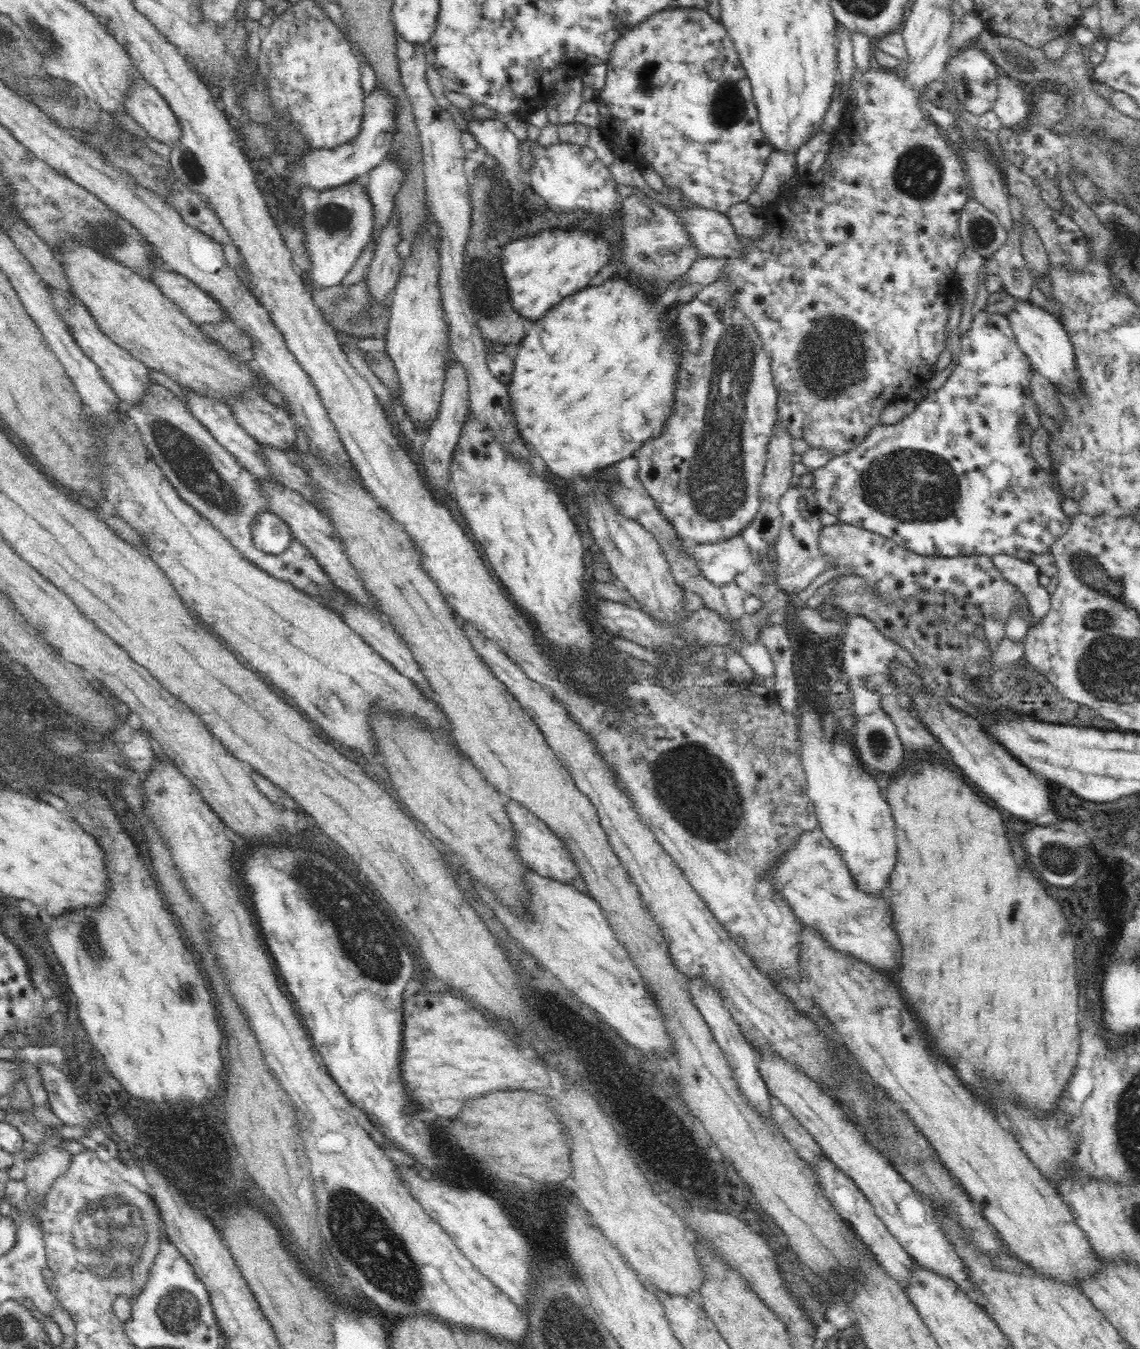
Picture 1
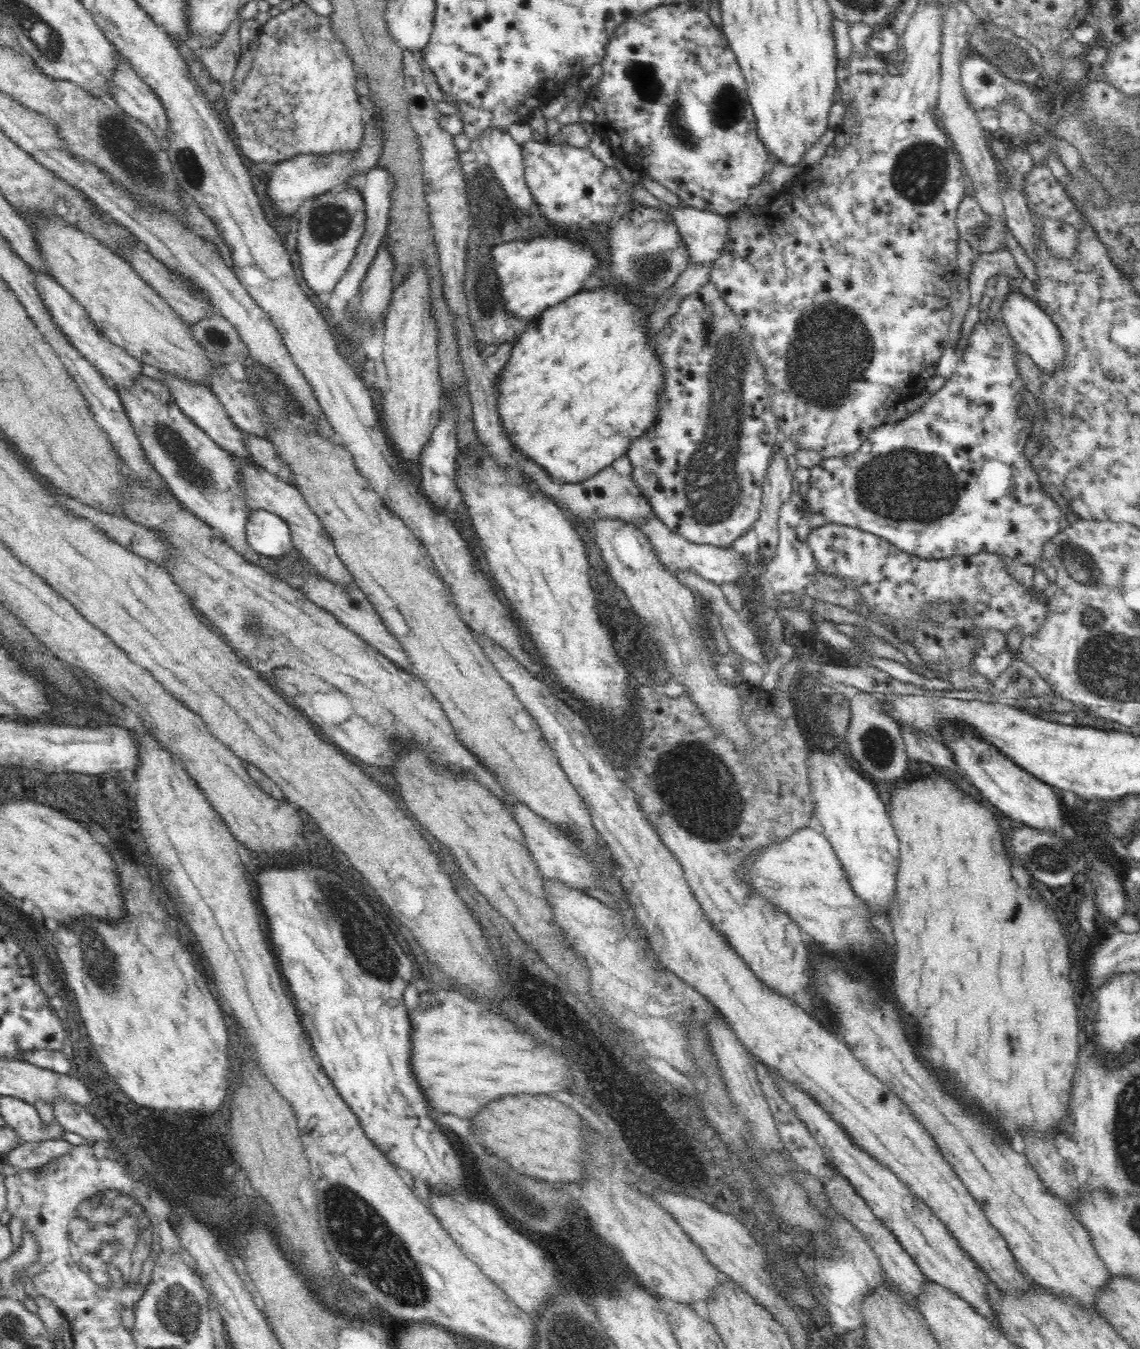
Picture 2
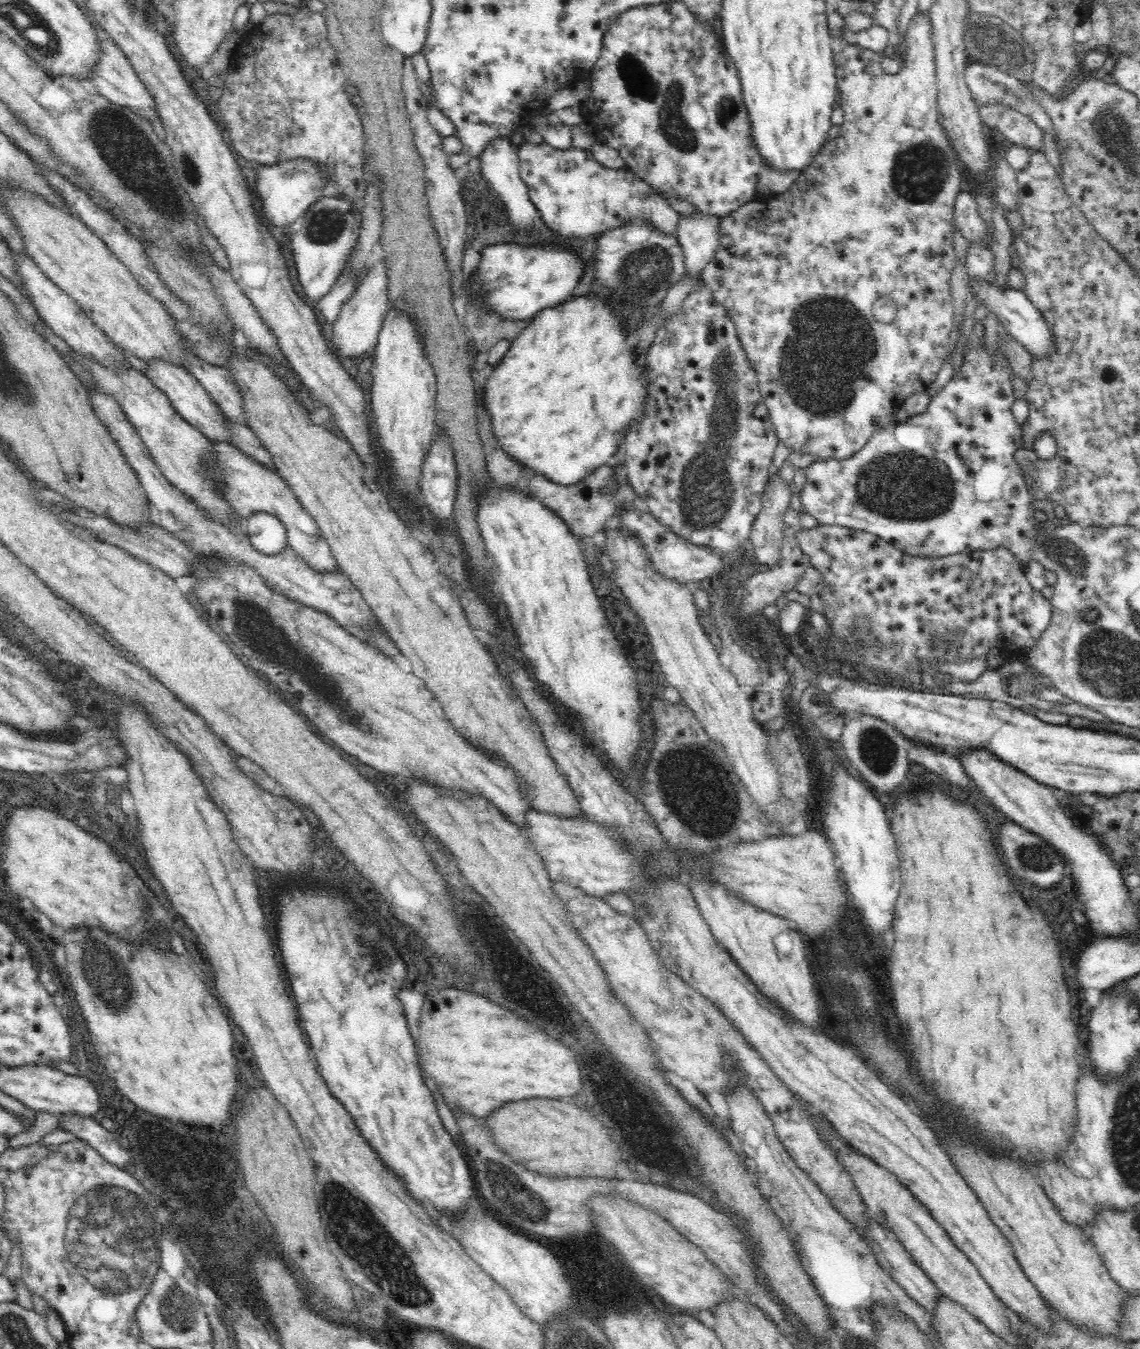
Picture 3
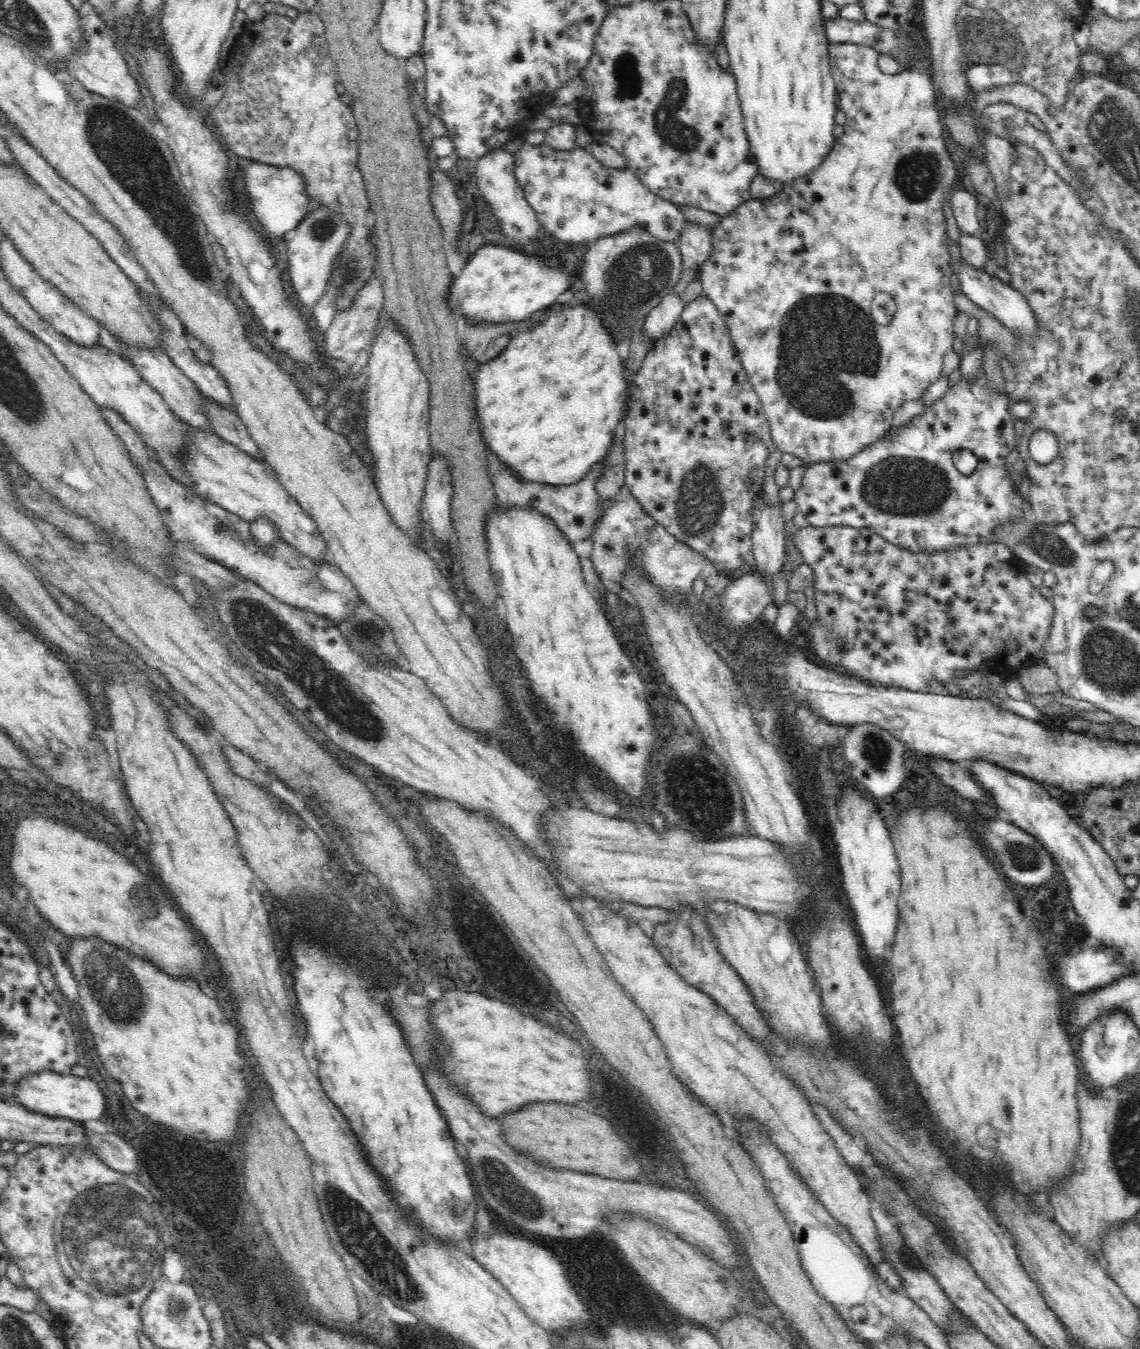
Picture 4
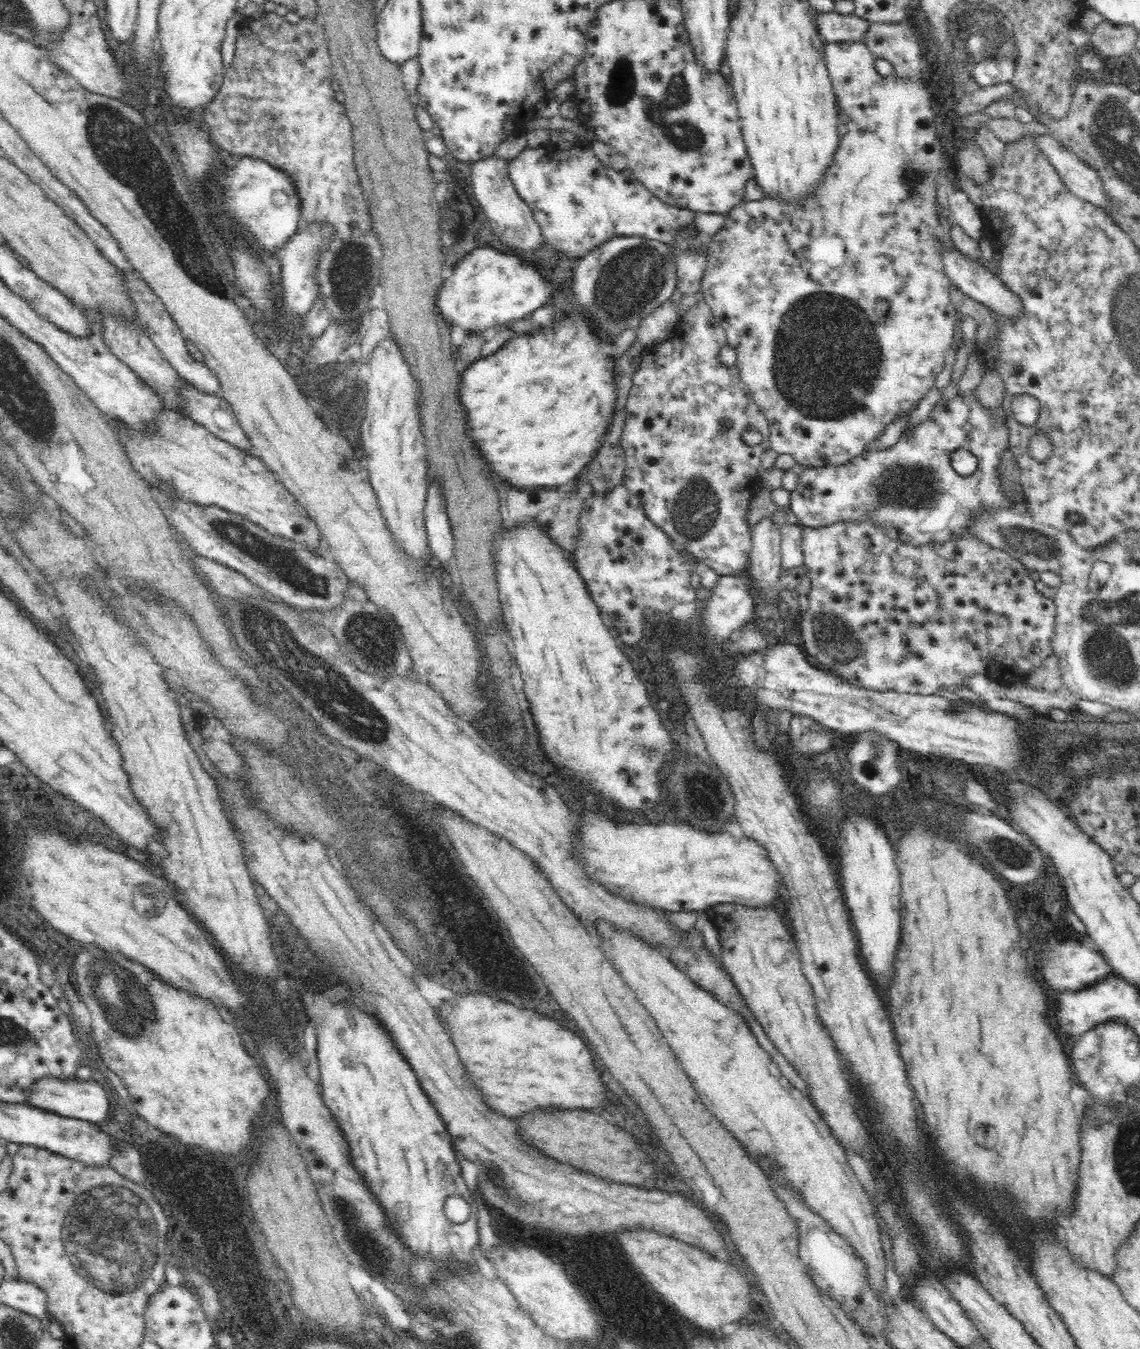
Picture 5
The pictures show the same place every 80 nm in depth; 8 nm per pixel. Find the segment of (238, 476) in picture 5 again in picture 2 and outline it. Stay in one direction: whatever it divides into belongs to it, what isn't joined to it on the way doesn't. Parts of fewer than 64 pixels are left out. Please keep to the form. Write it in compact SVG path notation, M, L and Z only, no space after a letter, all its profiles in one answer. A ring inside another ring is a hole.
M242 467L241 473L245 476L245 480L248 480L249 500L252 501L253 508L273 512L288 523L291 529L292 545L310 561L313 570L321 578L325 578L339 587L344 587L346 590L356 585L353 572L350 572L345 561L341 559L337 545L329 534L328 528L325 527L324 520L317 515L317 512L314 512L298 487L277 479L274 475L266 472L264 468L256 471L254 467Z

